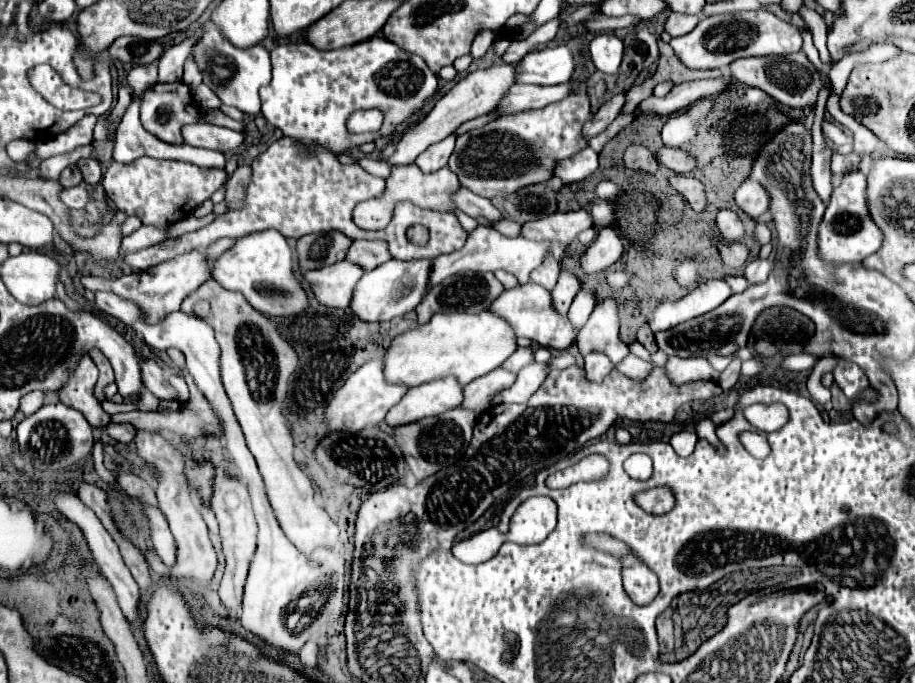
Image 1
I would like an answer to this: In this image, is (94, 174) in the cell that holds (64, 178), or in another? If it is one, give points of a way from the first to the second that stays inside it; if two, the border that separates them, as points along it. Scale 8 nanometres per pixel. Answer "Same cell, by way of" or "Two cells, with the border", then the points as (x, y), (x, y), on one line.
Two cells, with the border (75, 164), (78, 167), (78, 169), (80, 169), (83, 175), (84, 183)

